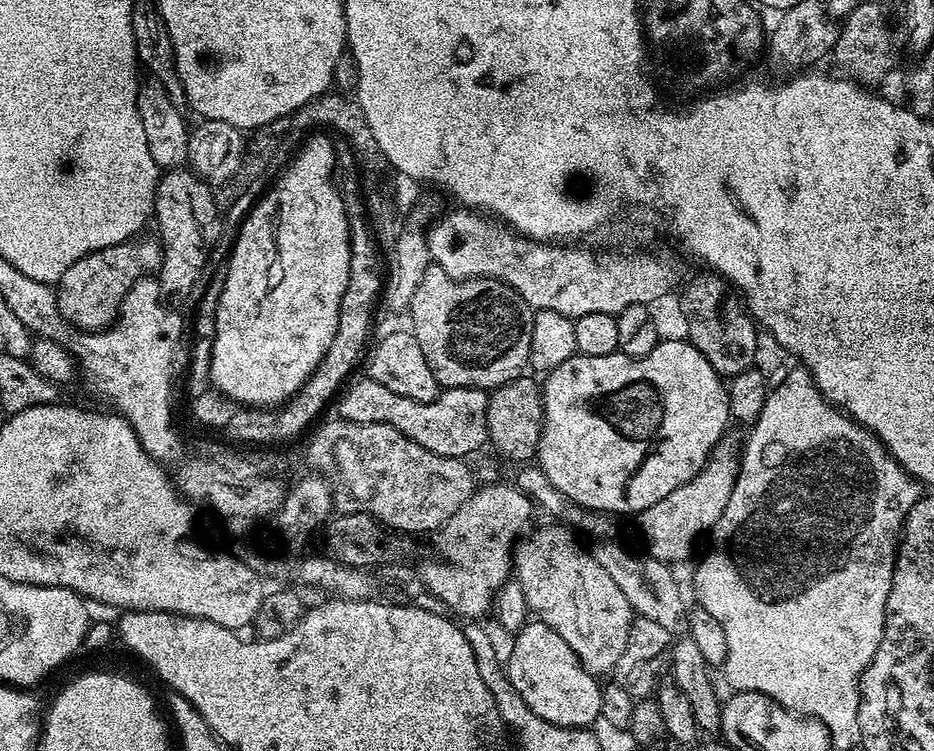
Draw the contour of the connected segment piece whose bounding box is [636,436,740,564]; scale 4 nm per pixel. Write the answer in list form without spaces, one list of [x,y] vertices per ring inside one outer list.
[[[725,436],[716,444],[710,458],[690,482],[678,486],[661,501],[654,502],[646,510],[637,513],[638,528],[652,560],[667,564],[684,561],[691,554],[696,538],[715,528],[722,511],[726,510],[730,495],[733,494],[739,468],[739,453],[738,442],[736,444],[731,436]]]

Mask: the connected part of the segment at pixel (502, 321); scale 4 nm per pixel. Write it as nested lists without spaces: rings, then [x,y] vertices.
[[[429,263],[428,268],[422,274],[422,282],[418,282],[418,286],[414,290],[414,298],[410,305],[411,312],[412,325],[410,325],[410,331],[416,337],[418,346],[422,346],[422,354],[426,354],[426,362],[430,362],[430,370],[434,370],[434,378],[439,382],[441,389],[482,388],[491,390],[525,375],[526,369],[528,368],[528,359],[530,358],[530,330],[532,329],[533,309],[529,308],[528,303],[515,290],[508,284],[503,284],[501,280],[491,278],[451,280],[446,274],[446,270],[442,270],[436,264]]]

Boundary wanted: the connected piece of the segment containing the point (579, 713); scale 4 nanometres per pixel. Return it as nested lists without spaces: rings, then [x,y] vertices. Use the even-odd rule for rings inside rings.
[[[533,619],[525,622],[511,637],[512,649],[506,652],[506,671],[514,690],[546,722],[567,728],[586,728],[601,719],[602,684],[582,666],[578,654],[566,646],[566,641],[550,626]]]

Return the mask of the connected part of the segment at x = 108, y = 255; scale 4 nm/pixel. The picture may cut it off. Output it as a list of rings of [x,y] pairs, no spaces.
[[[135,242],[106,246],[97,252],[78,258],[74,266],[62,274],[55,285],[56,306],[71,327],[77,330],[103,330],[115,321],[124,295],[134,286],[136,280],[159,269],[158,254],[145,250]]]

